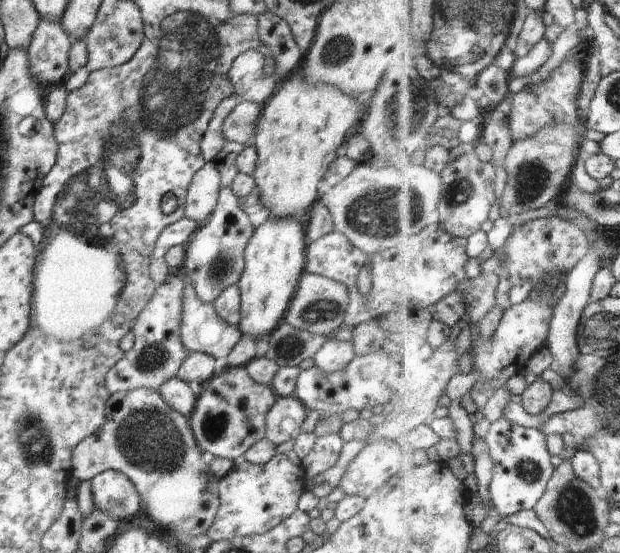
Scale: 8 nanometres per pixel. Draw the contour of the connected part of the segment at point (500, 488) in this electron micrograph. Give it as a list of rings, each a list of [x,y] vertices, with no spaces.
[[[504,417],[492,423],[485,439],[494,458],[494,475],[490,489],[498,512],[502,516],[511,516],[534,509],[544,497],[550,479],[554,477],[555,468],[548,435],[542,430],[515,424]]]

